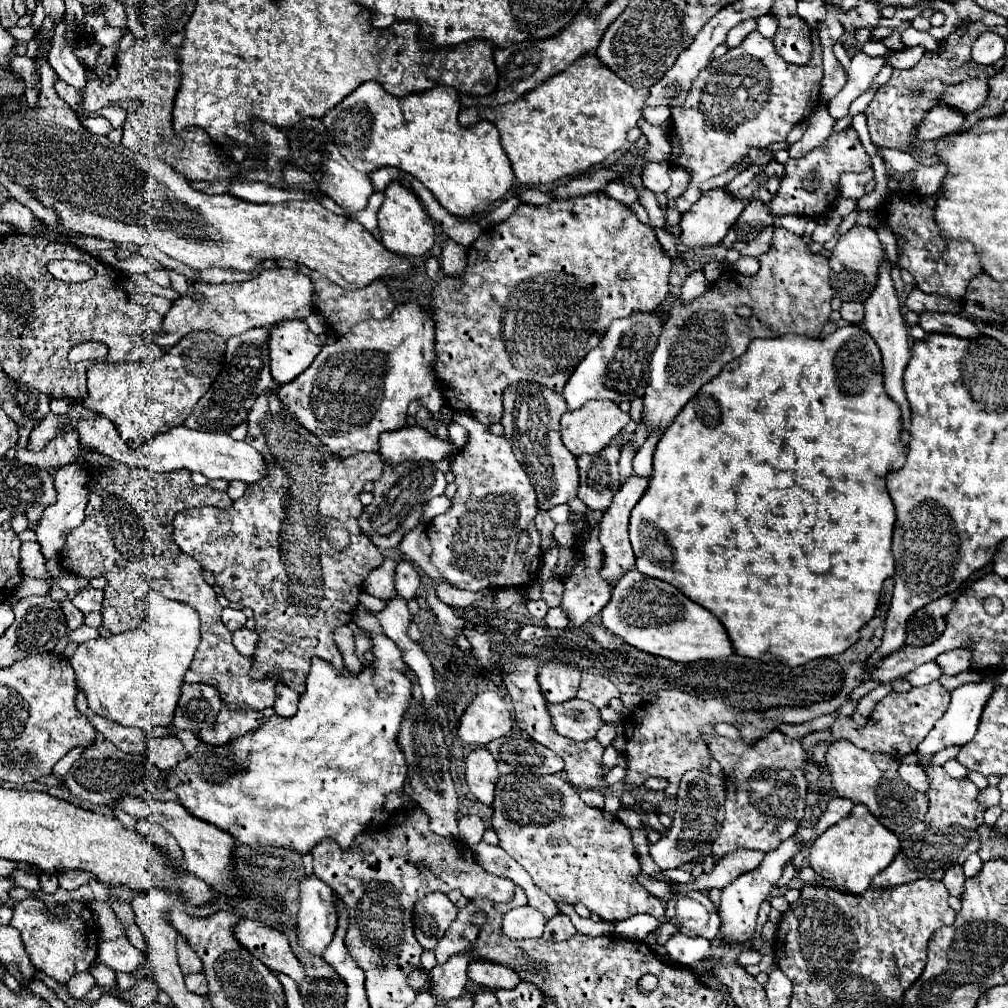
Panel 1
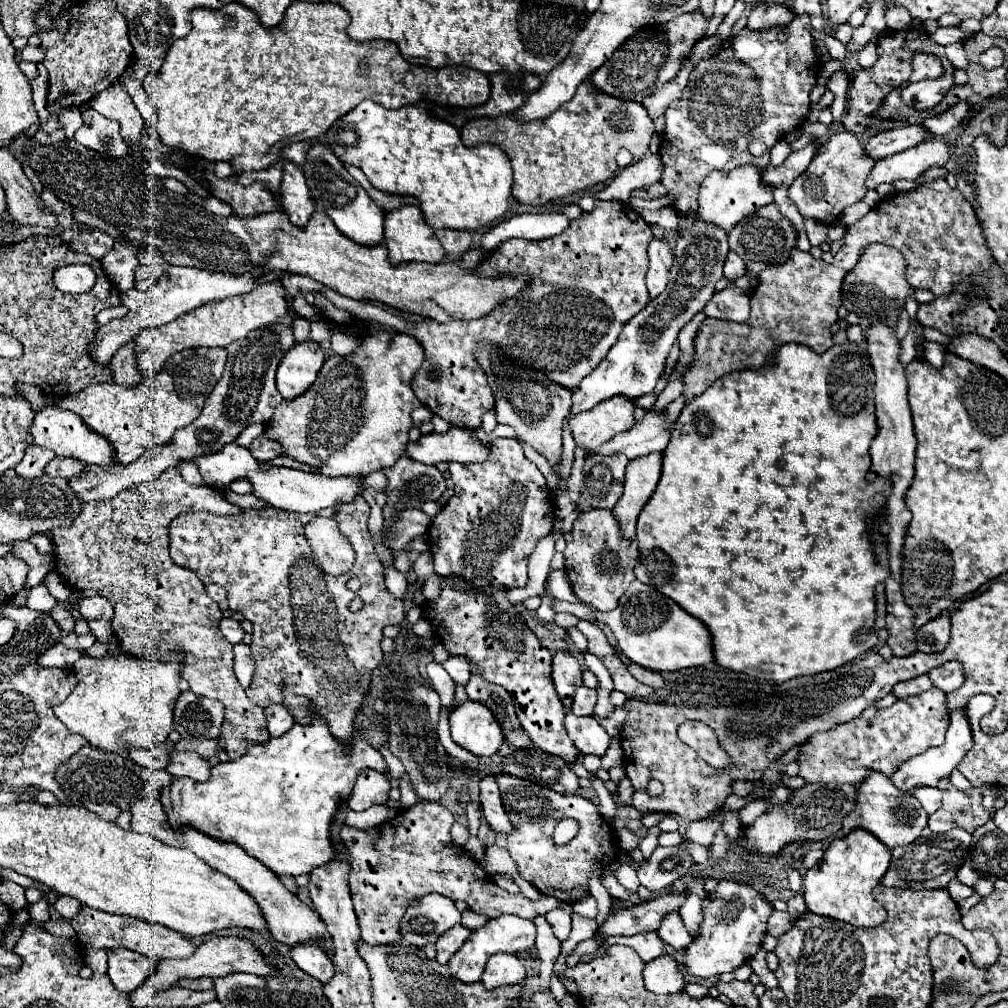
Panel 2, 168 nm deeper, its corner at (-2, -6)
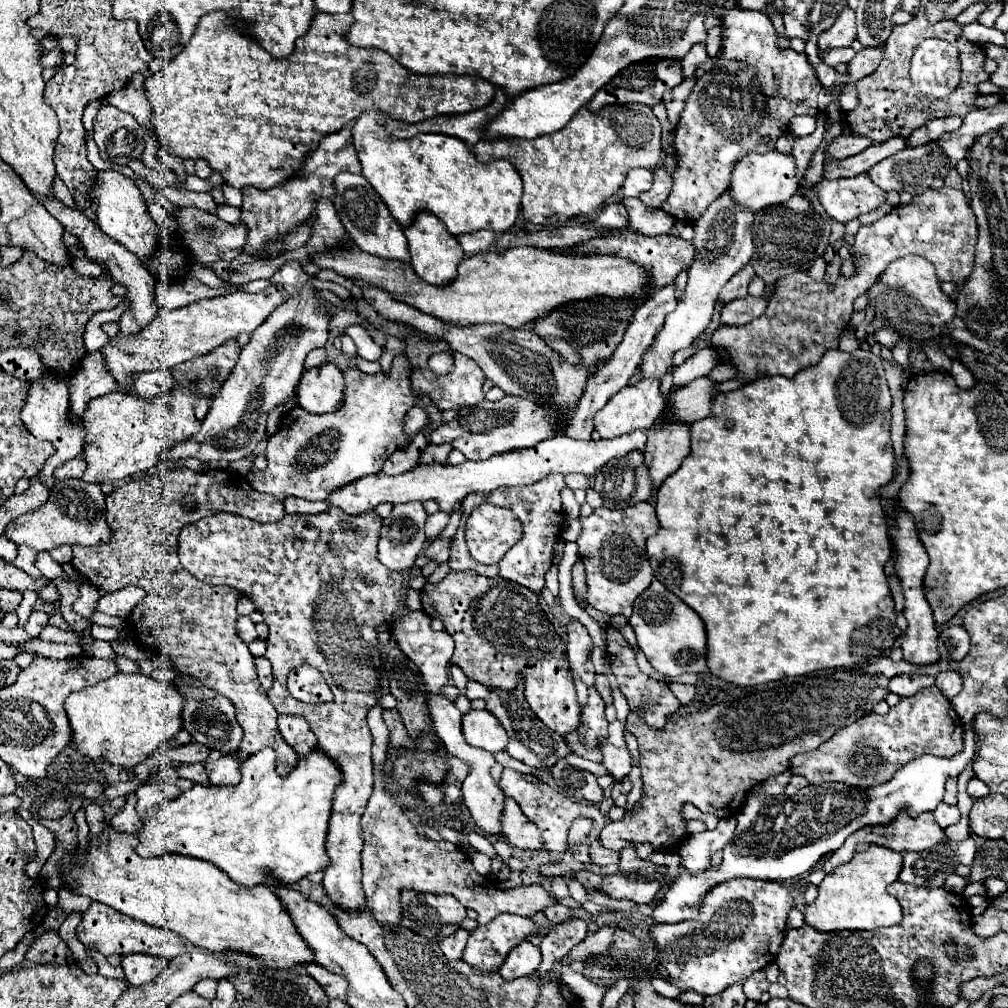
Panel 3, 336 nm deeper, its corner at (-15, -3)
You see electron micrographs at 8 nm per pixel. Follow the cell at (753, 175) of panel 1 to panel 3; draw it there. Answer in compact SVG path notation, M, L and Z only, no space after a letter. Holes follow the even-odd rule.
M848 134L848 136L838 136L826 152L826 160L842 160L854 154L860 154L862 150L866 150L868 146L872 146L870 138L862 138L856 134Z

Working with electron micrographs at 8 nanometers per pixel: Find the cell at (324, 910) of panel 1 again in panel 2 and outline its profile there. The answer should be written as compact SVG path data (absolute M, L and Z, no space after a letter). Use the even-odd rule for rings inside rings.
M313 941L299 943L291 947L291 959L297 963L299 969L311 973L311 977L323 983L327 983L333 977L333 963L329 961L329 955L325 953L323 945L317 945Z

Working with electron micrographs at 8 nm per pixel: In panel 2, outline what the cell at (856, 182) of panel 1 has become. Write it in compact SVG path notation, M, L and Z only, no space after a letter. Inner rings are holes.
M935 137L917 145L915 149L907 149L903 153L895 153L891 157L875 161L875 167L867 175L867 189L875 189L879 183L893 183L897 179L917 179L931 165L945 165L949 159L949 143L943 137Z

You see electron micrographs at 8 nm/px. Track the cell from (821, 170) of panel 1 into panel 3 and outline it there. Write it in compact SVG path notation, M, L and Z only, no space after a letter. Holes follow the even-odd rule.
M868 174L842 180L822 180L816 184L816 192L828 216L840 224L872 212L886 202L886 192L874 186L874 182L868 182Z

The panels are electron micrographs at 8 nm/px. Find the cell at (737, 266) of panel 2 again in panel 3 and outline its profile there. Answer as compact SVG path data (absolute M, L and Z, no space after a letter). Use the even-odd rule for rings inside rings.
M744 266L744 272L732 276L732 278L728 280L728 284L720 290L718 302L724 306L724 304L728 304L728 302L732 302L732 300L736 300L736 298L748 296L748 284L750 284L752 276L754 276L752 266Z

